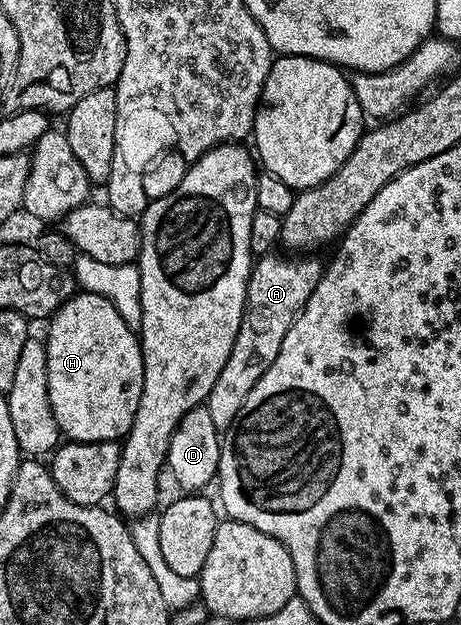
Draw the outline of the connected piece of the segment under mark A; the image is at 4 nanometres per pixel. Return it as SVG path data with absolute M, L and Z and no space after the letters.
M279 254L262 256L252 266L247 282L247 305L229 353L229 361L225 361L225 369L221 369L217 381L213 381L213 389L207 394L205 405L209 409L209 418L220 433L231 428L241 405L245 405L245 397L253 393L253 385L257 385L265 369L273 365L281 349L281 341L285 341L285 333L289 333L293 321L309 301L317 281L323 275L324 264L311 259L315 257Z

